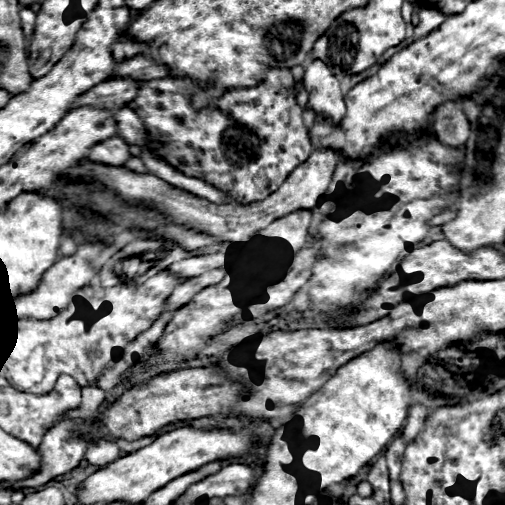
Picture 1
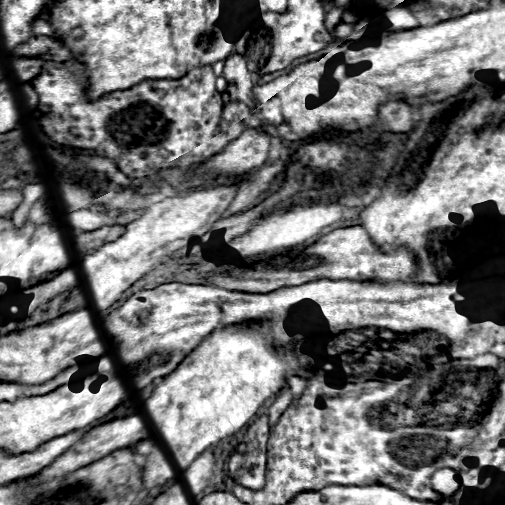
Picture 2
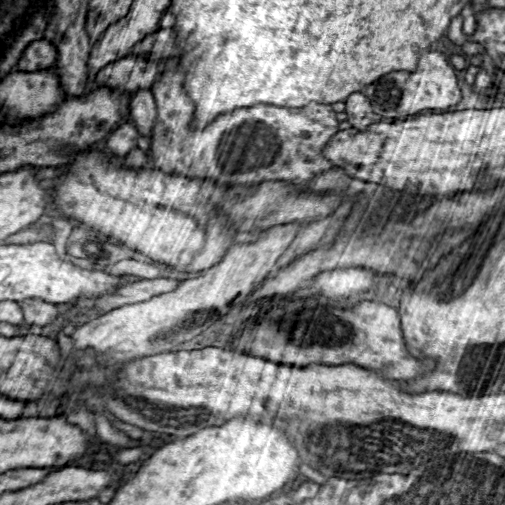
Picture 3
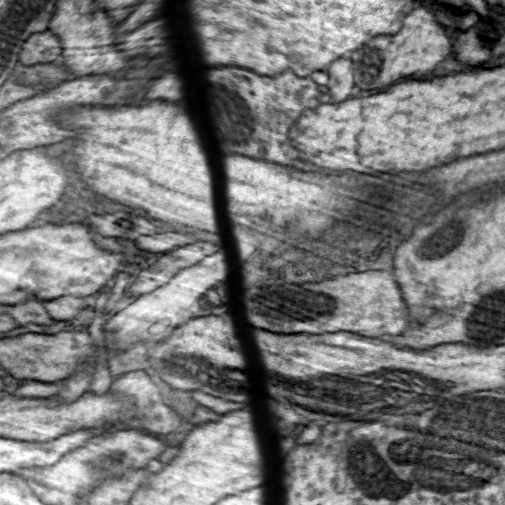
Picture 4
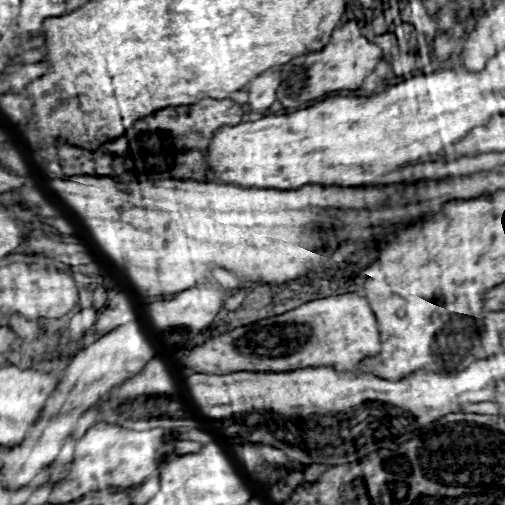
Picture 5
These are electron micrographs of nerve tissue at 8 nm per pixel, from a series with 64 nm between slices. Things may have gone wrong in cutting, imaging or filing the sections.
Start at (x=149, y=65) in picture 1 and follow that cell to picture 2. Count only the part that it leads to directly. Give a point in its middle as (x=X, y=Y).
(x=52, y=50)

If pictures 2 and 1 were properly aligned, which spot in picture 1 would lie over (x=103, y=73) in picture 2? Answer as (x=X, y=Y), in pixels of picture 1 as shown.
(x=190, y=89)

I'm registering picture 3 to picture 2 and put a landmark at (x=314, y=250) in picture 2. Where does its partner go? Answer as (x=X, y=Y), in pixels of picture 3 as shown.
(x=353, y=320)

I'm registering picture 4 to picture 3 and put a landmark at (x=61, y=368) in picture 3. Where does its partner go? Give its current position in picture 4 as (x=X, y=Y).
(x=110, y=349)

